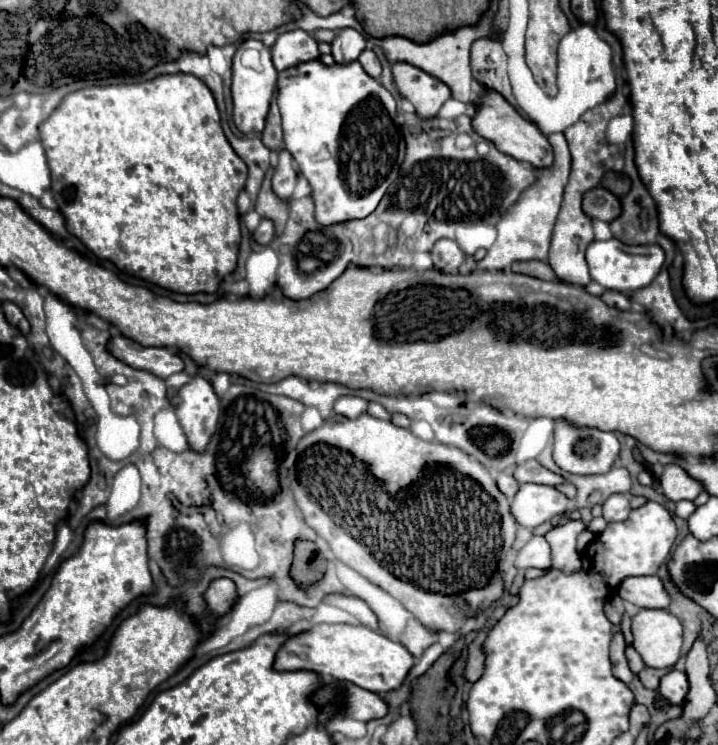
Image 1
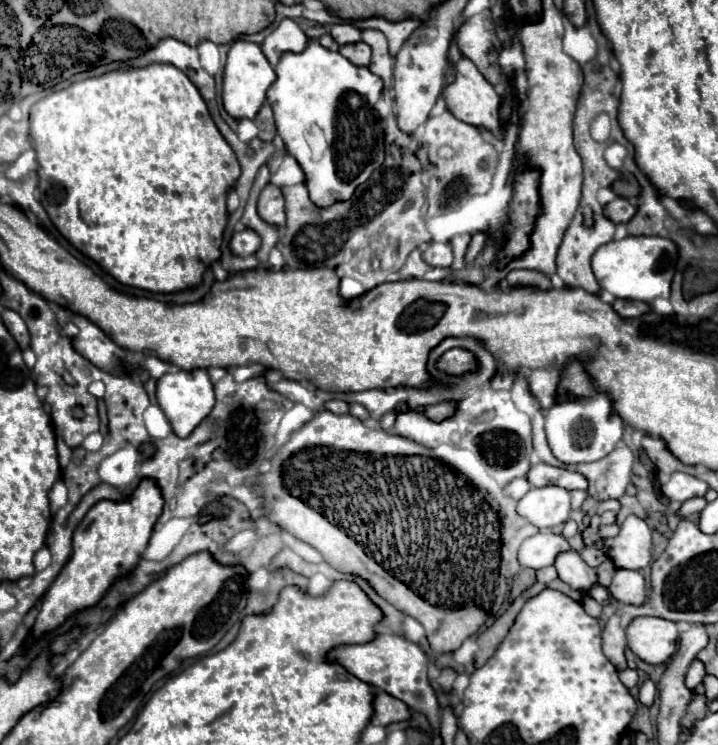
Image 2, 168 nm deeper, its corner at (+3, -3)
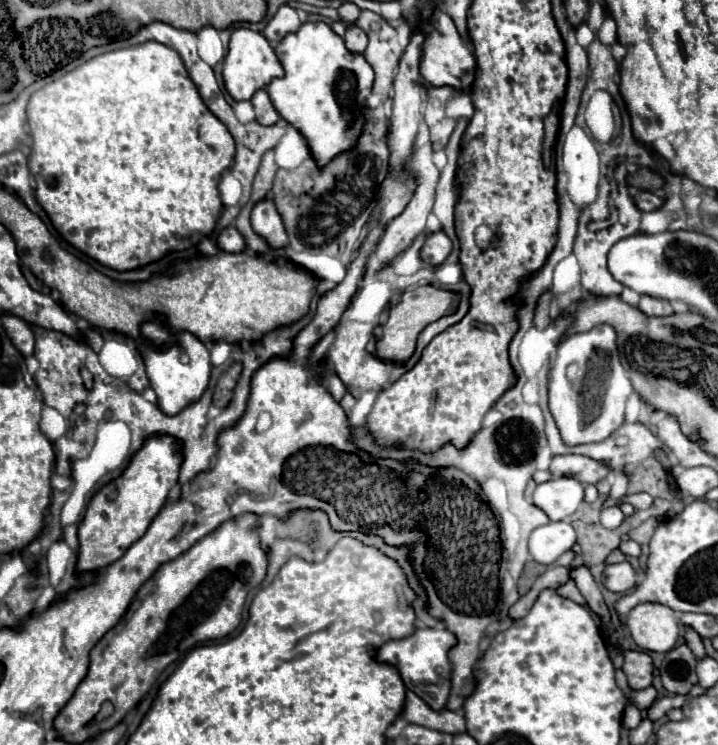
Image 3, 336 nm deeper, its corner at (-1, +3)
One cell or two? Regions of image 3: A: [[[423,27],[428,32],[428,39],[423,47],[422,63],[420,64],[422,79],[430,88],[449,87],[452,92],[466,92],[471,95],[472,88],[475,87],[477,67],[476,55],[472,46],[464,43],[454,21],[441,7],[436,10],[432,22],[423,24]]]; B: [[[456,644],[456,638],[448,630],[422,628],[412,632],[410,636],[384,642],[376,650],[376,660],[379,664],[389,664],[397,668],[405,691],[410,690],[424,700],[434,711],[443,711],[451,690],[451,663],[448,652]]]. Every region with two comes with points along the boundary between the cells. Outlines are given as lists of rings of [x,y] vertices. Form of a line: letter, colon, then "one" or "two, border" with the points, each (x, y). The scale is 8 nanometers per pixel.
A: one
B: one

